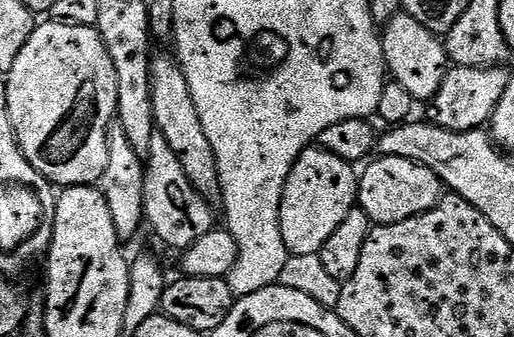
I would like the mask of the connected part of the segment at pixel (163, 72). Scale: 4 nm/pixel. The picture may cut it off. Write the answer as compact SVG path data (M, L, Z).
M154 55L149 61L149 97L156 131L167 138L167 146L171 146L175 158L179 158L183 174L187 174L191 186L195 186L199 195L210 202L220 201L221 183L215 150L211 150L211 142L207 142L207 134L203 134L203 122L199 122L199 110L195 110L195 102L180 63L172 55L169 56Z

